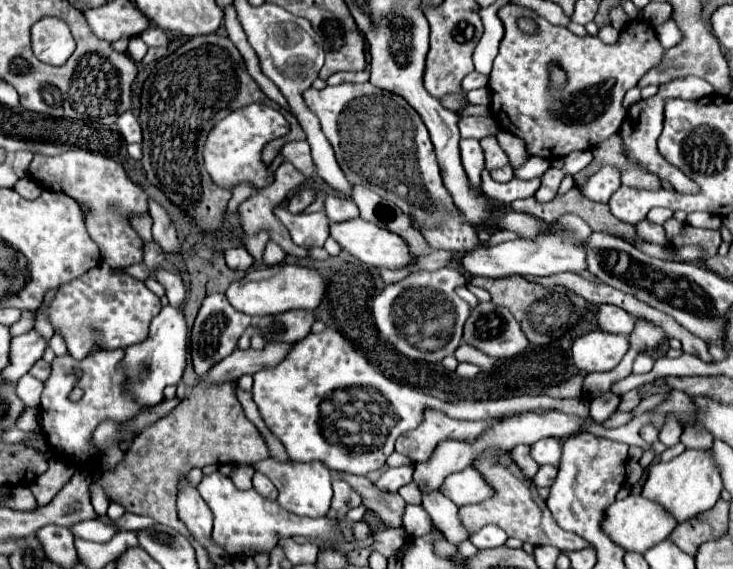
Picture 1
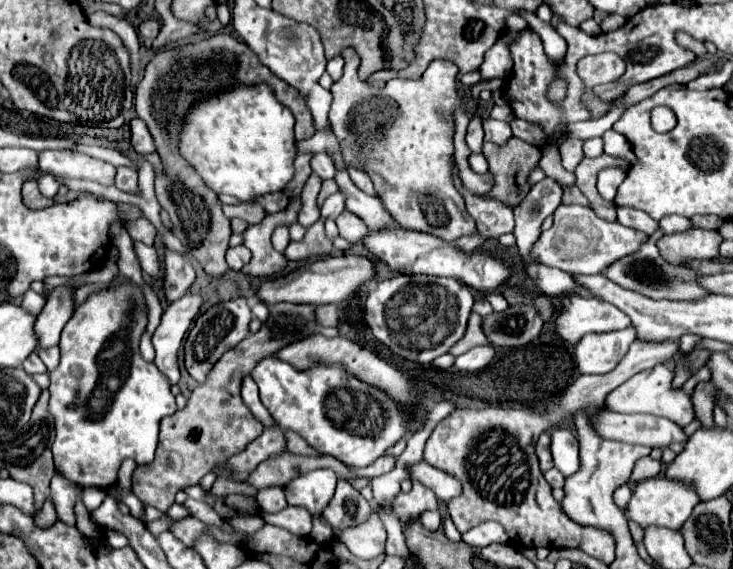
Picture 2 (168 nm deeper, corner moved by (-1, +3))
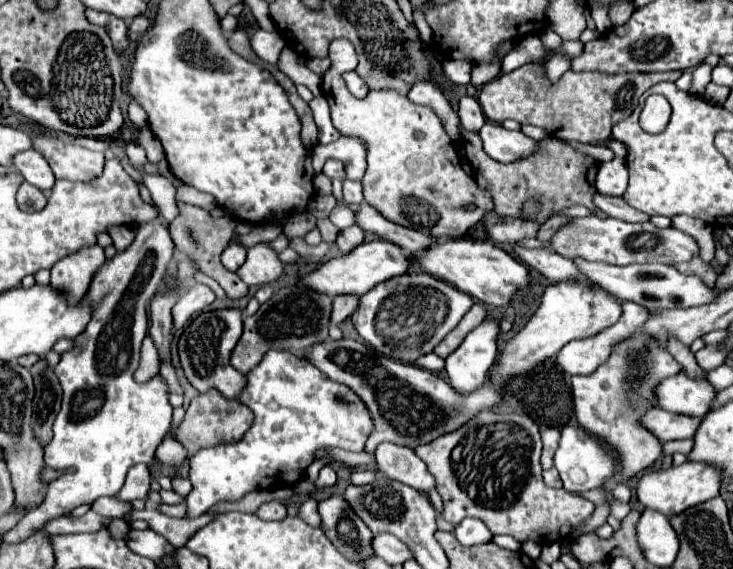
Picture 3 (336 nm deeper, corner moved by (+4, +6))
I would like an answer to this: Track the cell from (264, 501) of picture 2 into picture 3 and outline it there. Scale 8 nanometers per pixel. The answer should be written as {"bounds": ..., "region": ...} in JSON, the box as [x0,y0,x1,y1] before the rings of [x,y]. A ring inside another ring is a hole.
{"bounds":[257,499,287,521],"region":[[[277,499],[273,501],[267,501],[263,503],[259,509],[257,509],[257,517],[265,519],[265,521],[279,521],[279,519],[285,519],[287,517],[287,511],[285,511],[285,505]]]}

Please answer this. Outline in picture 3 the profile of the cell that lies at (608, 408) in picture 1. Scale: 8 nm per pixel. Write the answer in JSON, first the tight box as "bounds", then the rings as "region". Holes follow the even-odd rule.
{"bounds":[655,373,715,417],"region":[[[685,373],[663,379],[655,389],[655,407],[689,417],[705,417],[715,397],[715,389],[707,379],[689,379]]]}

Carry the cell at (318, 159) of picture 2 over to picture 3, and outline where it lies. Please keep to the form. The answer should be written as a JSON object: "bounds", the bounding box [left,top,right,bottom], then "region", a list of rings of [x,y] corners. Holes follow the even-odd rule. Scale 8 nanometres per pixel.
{"bounds":[323,159,345,179],"region":[[[327,159],[327,161],[325,161],[325,167],[323,167],[323,173],[325,173],[327,177],[339,177],[339,179],[345,177],[343,165],[341,165],[341,161],[337,161],[337,159]]]}

